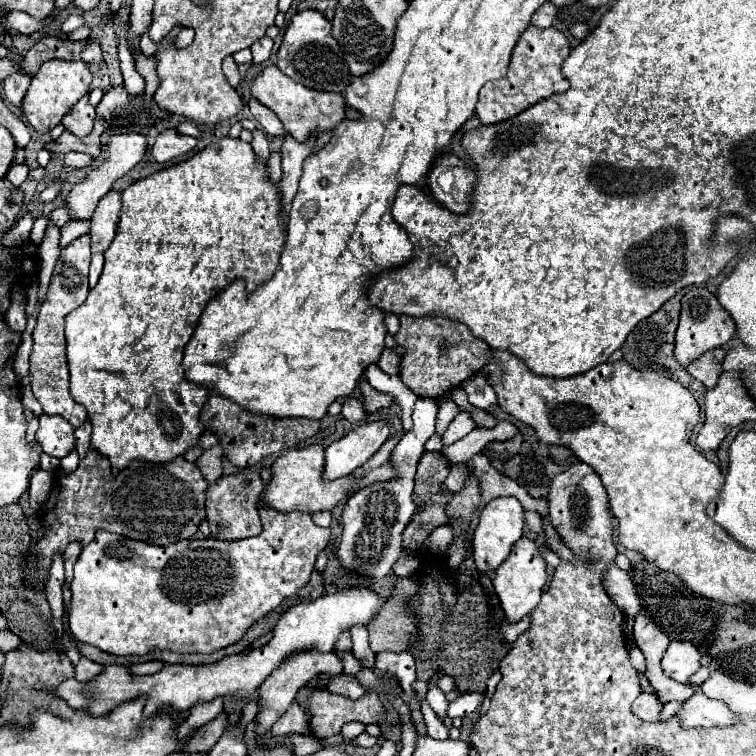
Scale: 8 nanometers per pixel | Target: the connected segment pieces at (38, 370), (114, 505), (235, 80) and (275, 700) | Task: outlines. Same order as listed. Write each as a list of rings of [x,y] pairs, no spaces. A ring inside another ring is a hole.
[[[82,235],[76,241],[72,241],[66,249],[62,249],[62,253],[56,261],[46,299],[40,307],[38,325],[34,329],[34,347],[32,347],[32,355],[30,355],[30,379],[32,379],[30,385],[32,385],[34,397],[42,403],[46,415],[60,415],[74,427],[82,425],[88,415],[86,415],[86,409],[80,403],[76,403],[70,395],[64,317],[86,301],[86,295],[90,291],[88,267],[90,267],[90,235]]]
[[[90,449],[80,459],[76,471],[66,473],[56,469],[52,475],[52,491],[40,509],[44,535],[36,543],[34,575],[46,575],[54,555],[58,551],[64,553],[68,543],[80,541],[86,547],[98,529],[152,545],[168,545],[192,537],[204,519],[206,479],[200,469],[184,457],[168,463],[132,461],[120,475],[114,475],[110,461],[104,455],[100,457],[96,449]]]
[[[224,59],[224,65],[222,65],[222,69],[224,69],[224,75],[226,75],[226,79],[228,79],[232,85],[238,85],[238,83],[240,83],[238,65],[236,65],[234,61],[226,61],[226,59]]]
[[[304,653],[304,657],[292,657],[292,661],[288,661],[288,665],[280,665],[280,669],[276,669],[276,673],[272,673],[272,677],[268,677],[268,681],[264,681],[264,685],[258,689],[258,713],[256,713],[256,739],[262,739],[264,735],[270,733],[272,725],[278,721],[278,717],[282,717],[286,713],[286,709],[292,705],[296,691],[300,687],[304,687],[314,675],[318,673],[328,673],[328,675],[340,675],[344,669],[342,659],[336,653]]]

